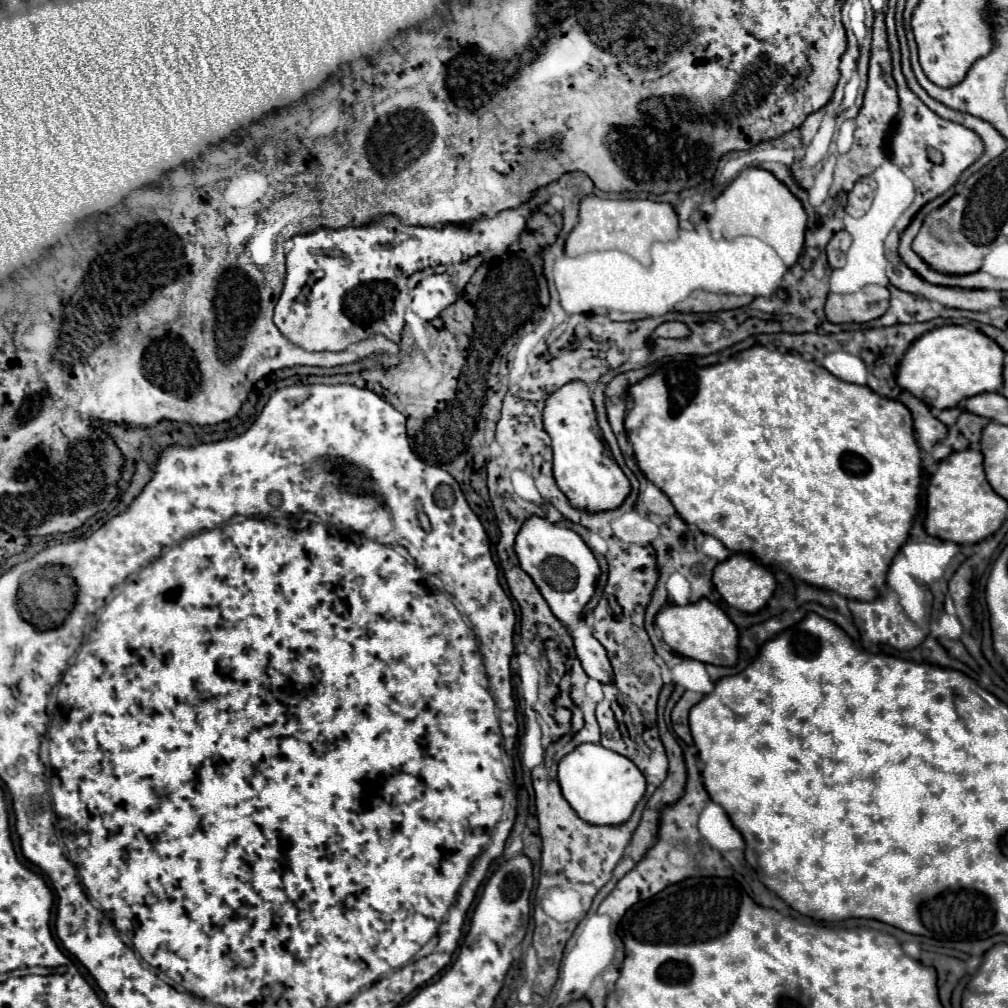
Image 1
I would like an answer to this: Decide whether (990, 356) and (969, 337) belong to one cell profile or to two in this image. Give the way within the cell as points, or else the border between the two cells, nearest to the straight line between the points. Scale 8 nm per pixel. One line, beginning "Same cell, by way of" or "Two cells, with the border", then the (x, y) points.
Same cell, by way of (982, 346)

